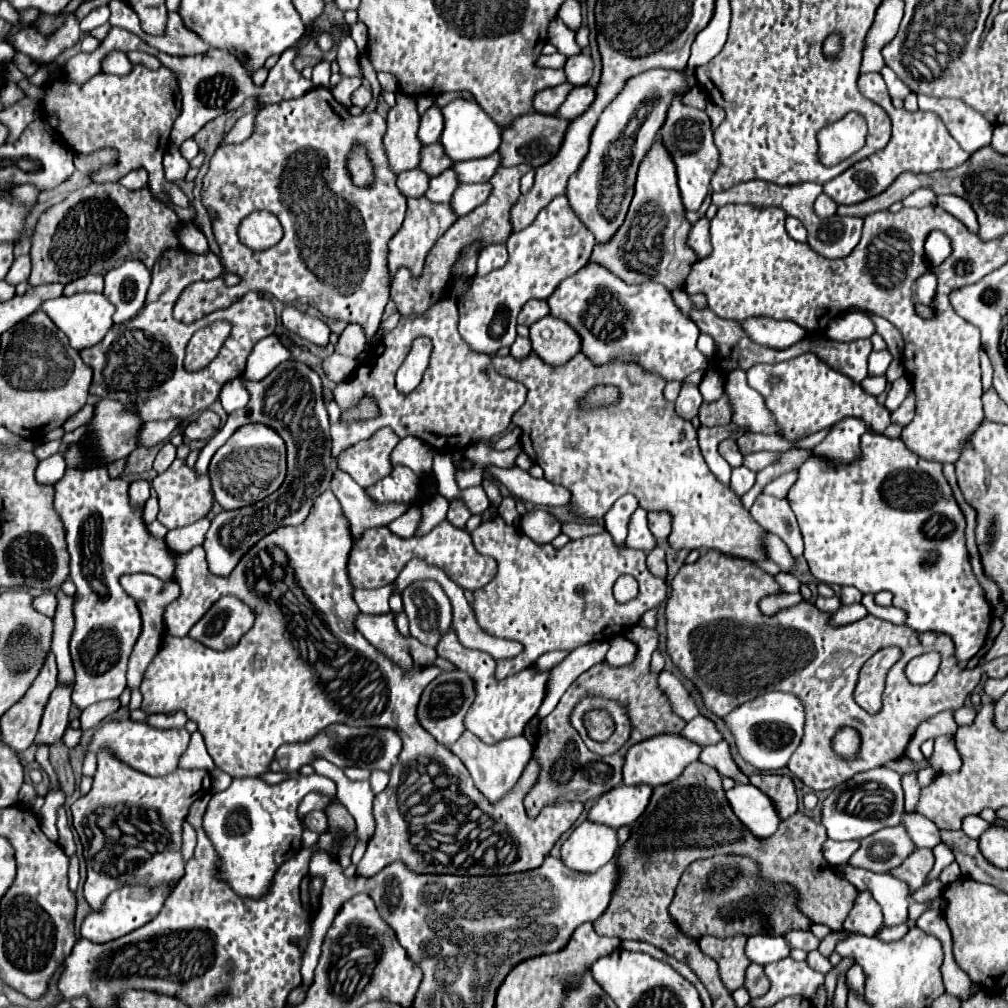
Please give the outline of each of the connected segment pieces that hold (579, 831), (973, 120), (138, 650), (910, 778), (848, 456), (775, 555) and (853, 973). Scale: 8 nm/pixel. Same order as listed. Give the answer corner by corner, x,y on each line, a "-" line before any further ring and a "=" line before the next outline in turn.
592,820
582,822
562,844
562,860
570,870
592,874
618,852
616,830
=
918,94
918,106
920,106
920,110
936,112
942,118
942,122
946,124
948,132
956,138
956,142
968,154
990,144
994,126
988,120
984,120
980,116
980,112
966,106
962,100
934,98
934,96
=
124,574
120,578
120,584
122,588
138,602
138,608
142,612
142,634
134,646
134,652
132,652
132,658
128,662
128,668
126,673
127,685
130,690
139,688
141,682
150,666
150,662
156,658
160,646
162,646
162,640
166,636
166,628
164,628
164,610
170,602
174,602
178,596
180,596
180,590
176,588
176,584
168,584
168,582
160,582
158,578
150,576
150,574
=
904,774
902,778
902,788
906,792
906,810
908,812
916,812
916,804
920,798
920,784
918,784
918,776
916,774
=
844,418
832,426
828,436
812,448
812,456
828,458
834,464
850,464
860,460
860,436
868,428
860,418
=
768,534
768,536
766,536
766,550
768,550
768,558
770,558
772,562
780,564
784,572
788,572
788,570
792,568
794,558
792,558
792,554
788,552
786,544
784,544
778,536
774,536
774,534
=
858,964
850,966
850,970
846,974
846,982
848,982
848,986
852,990
856,990
860,996
864,996
864,972
862,972
862,968

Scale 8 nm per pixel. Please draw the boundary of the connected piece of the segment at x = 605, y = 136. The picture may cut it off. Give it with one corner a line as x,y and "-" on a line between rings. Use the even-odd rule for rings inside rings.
646,70
630,78
622,92
604,108
592,136
590,150
580,168
570,176
568,200
580,222
594,234
596,244
606,244
622,226
632,194
638,164
652,146
658,130
666,120
666,112
678,94
686,94
696,82
676,70

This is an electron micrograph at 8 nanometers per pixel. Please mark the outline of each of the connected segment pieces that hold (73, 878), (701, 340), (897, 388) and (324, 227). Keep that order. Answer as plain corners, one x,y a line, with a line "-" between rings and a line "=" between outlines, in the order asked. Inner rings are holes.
76,855
71,856
69,860
69,868
68,868
68,886
69,888
75,892
78,883
80,880
80,873
79,873
79,860
=
700,334
697,340
697,348
708,358
712,358
712,356
714,356
714,340
707,334
=
896,380
894,386
890,388
888,396
886,396
884,406
886,406
890,412
894,412
894,410
902,404
902,400
906,398
906,394
908,394
908,382
906,382
906,380
=
312,88
312,90
310,90
308,94
304,94
302,98
284,100
284,102
280,102
280,104
264,106
264,108
258,112
258,118
256,118
256,130
254,130
254,134
252,134
248,140
244,140
242,144
220,146
220,148
216,150
216,154
212,156
212,162
210,162
210,170
208,170
208,174
206,174
206,178
204,178
204,188
202,188
202,200
204,200
204,206
208,208
210,216
212,216
214,236
216,236
216,240
218,240
218,244
220,244
220,250
222,250
222,260
220,260
220,262
222,262
222,266
226,266
228,272
240,276
240,284
230,288
230,286
226,286
226,284
222,282
222,278
216,278
216,280
212,280
212,282
196,282
196,284
188,286
188,290
184,290
184,294
178,298
178,302
176,302
176,306
174,306
174,318
180,320
180,322
188,322
188,324
190,324
190,322
196,322
196,320
200,320
204,314
210,314
210,312
214,312
214,310
226,308
226,306
230,306
232,302
240,300
240,294
244,294
244,292
248,292
248,290
256,290
256,292
268,292
268,294
272,294
274,298
278,298
280,302
284,302
284,304
292,304
292,302
298,300
298,298
308,298
312,306
316,306
324,316
328,316
328,318
332,318
332,320
344,320
344,322
348,322
348,324
360,322
360,326
364,326
364,332
366,332
368,338
370,338
370,336
378,330
378,326
380,326
380,322
382,322
384,306
386,306
386,302
388,302
388,298
390,298
388,292
390,292
390,278
392,278
392,276
388,274
390,270
388,270
388,260
386,260
386,256
388,256
388,242
390,242
390,238
398,232
398,228
402,226
404,212
406,212
406,196
398,190
398,186
396,186
396,178
398,178
398,176
396,176
396,174
390,170
390,166
388,166
386,150
384,150
384,144
382,144
384,134
386,134
386,120
384,120
378,112
368,112
368,114
362,112
360,116
352,116
346,106
340,106
340,104
332,98
332,94
330,94
328,88
-
354,142
360,142
360,144
364,144
364,146
368,148
368,156
370,156
370,160
374,162
374,168
376,168
376,180
374,180
374,184
368,186
368,188
358,188
358,186
354,186
352,180
350,180
350,174
346,172
346,156
348,156
348,152
352,150
-
226,184
234,184
234,186
238,186
238,190
240,190
240,198
238,198
234,204
228,204
228,202
224,200
224,196
222,196
222,188
224,188
-
254,210
266,210
266,212
274,214
280,222
284,222
284,236
282,236
282,240
280,240
276,246
272,246
272,248
268,248
268,250
262,250
262,252
250,250
248,246
244,246
244,244
238,240
238,226
240,226
240,222
242,222
248,214
252,214

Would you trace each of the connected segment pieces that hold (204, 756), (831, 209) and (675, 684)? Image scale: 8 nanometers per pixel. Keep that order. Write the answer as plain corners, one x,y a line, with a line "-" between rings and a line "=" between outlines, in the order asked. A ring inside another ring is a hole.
200,732
192,734
190,746
188,746
186,754
180,758
180,766
182,768
204,768
204,770
210,770
210,772
216,768
212,756
206,750
206,744
204,744
204,738
202,738
=
822,194
818,200
816,200
816,206
814,206
816,214
820,218
828,218
828,216
834,216
836,210
838,210
838,204
832,202
832,198
828,198
826,194
=
662,671
658,677
658,685
668,694
668,700
674,713
678,714
686,722
689,722
700,714
700,708
696,706
696,700
690,696
688,688
676,678
672,672

